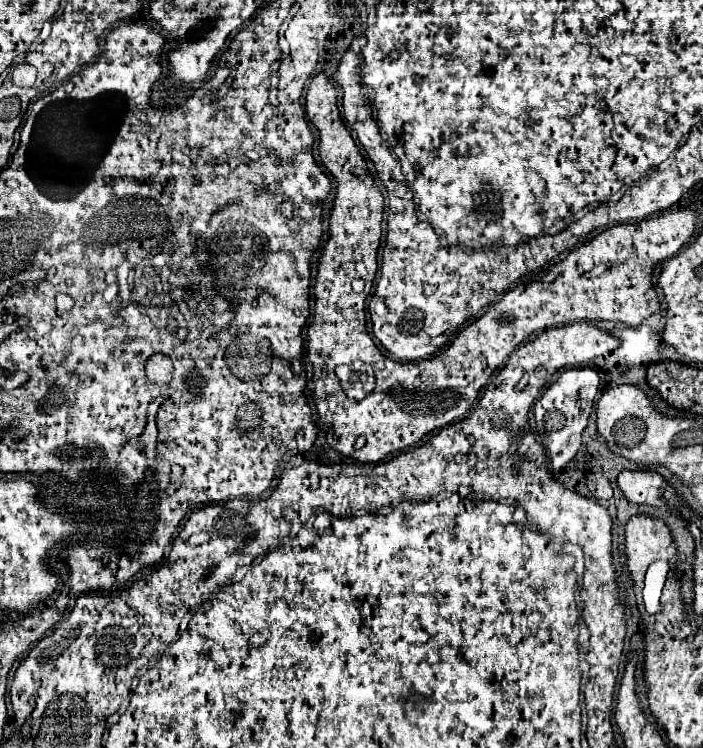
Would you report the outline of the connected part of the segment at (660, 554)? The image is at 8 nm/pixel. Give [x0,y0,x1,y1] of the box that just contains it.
[626,514,676,580]

